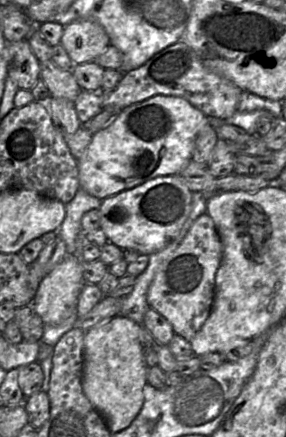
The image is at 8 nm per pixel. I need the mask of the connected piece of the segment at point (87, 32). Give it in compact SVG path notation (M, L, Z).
M78 20L64 26L61 46L75 65L92 62L110 45L101 25L92 20Z

